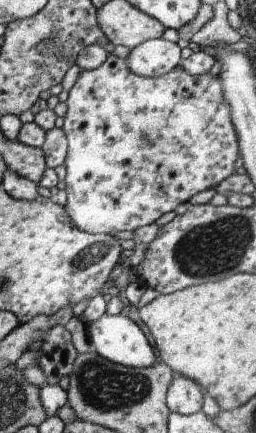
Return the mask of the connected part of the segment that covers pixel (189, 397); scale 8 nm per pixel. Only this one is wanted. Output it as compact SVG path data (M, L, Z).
M185 375L172 378L166 392L166 403L171 413L192 415L203 408L203 392L198 382Z

